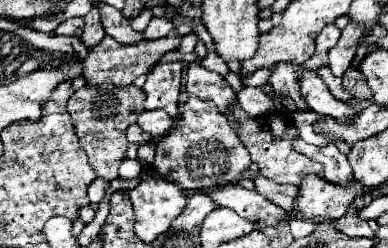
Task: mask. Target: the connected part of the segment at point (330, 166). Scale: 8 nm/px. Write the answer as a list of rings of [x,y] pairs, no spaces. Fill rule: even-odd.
[[[300,136],[292,140],[292,146],[298,148],[302,154],[306,154],[308,158],[324,164],[324,180],[330,182],[330,184],[336,184],[336,186],[348,186],[354,182],[354,176],[350,172],[350,164],[348,164],[348,158],[334,146],[334,144],[328,144],[324,148],[320,146],[312,146],[312,144],[306,144]]]

